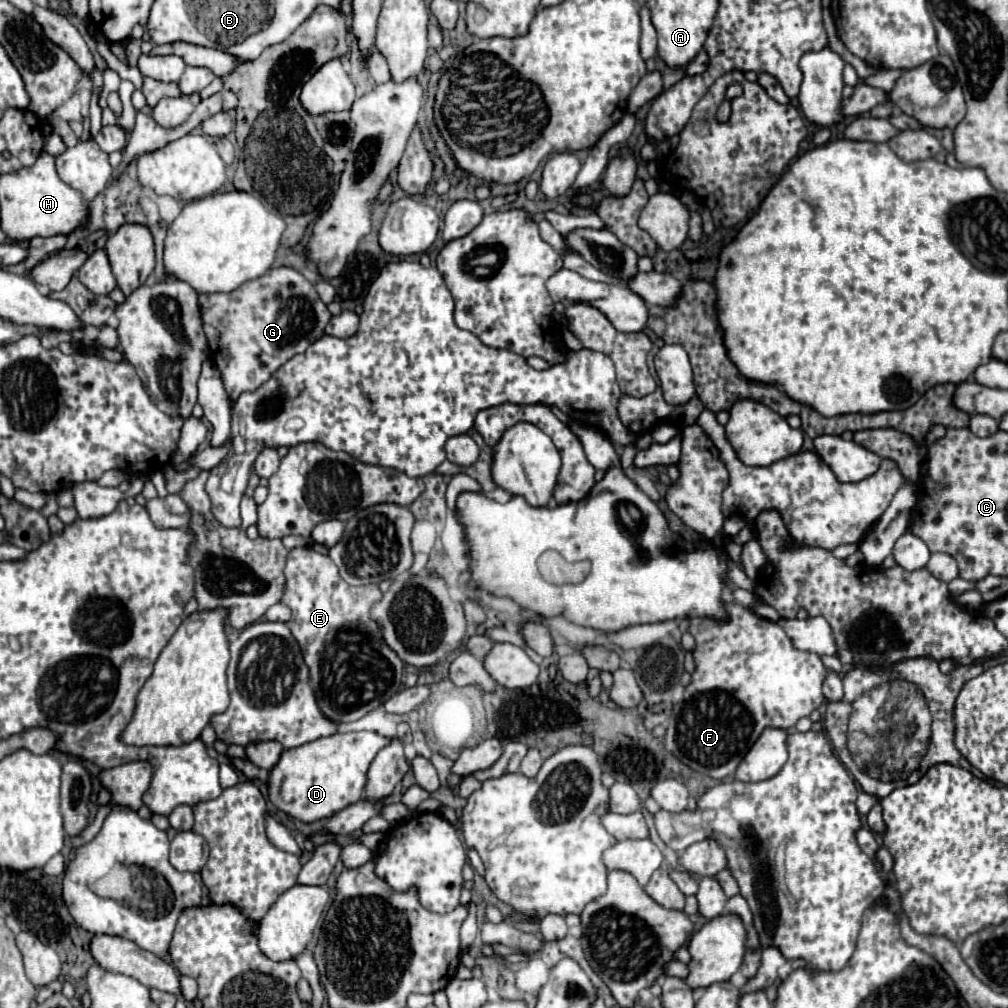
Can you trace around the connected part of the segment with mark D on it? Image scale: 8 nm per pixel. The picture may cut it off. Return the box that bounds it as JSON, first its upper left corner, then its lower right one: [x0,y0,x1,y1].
[268,732,390,822]

